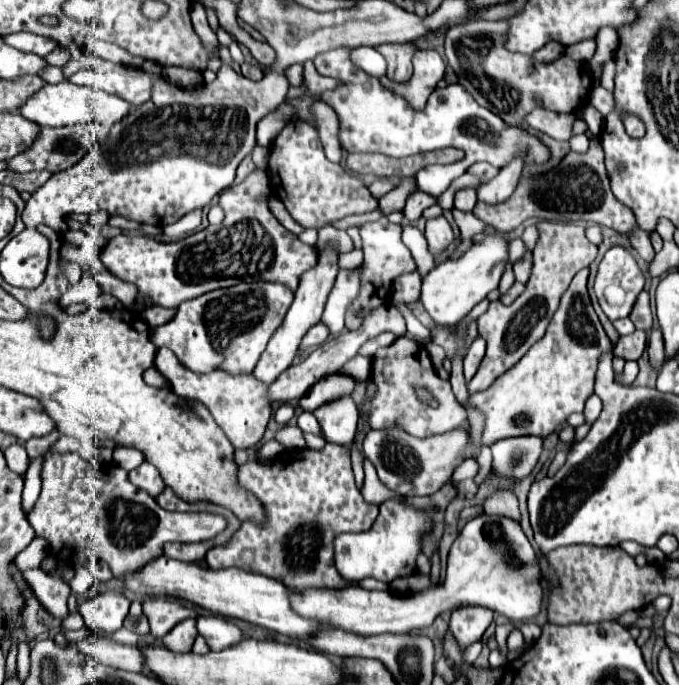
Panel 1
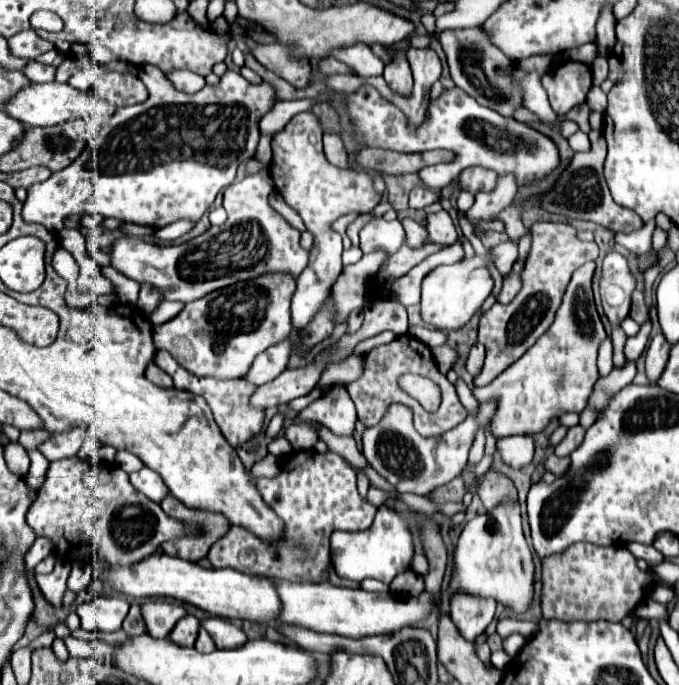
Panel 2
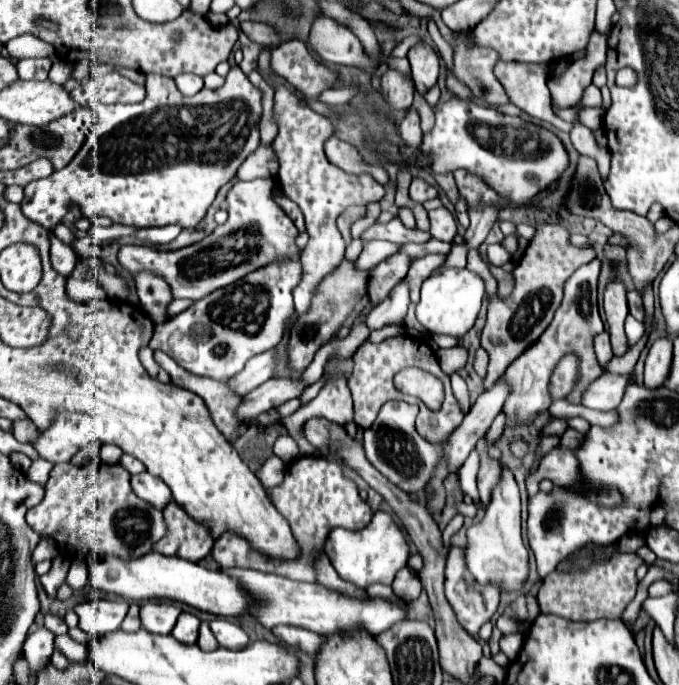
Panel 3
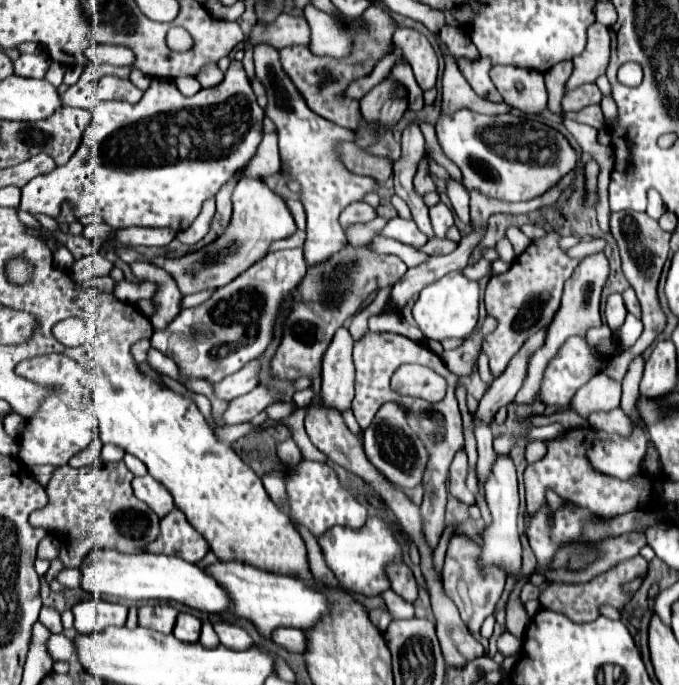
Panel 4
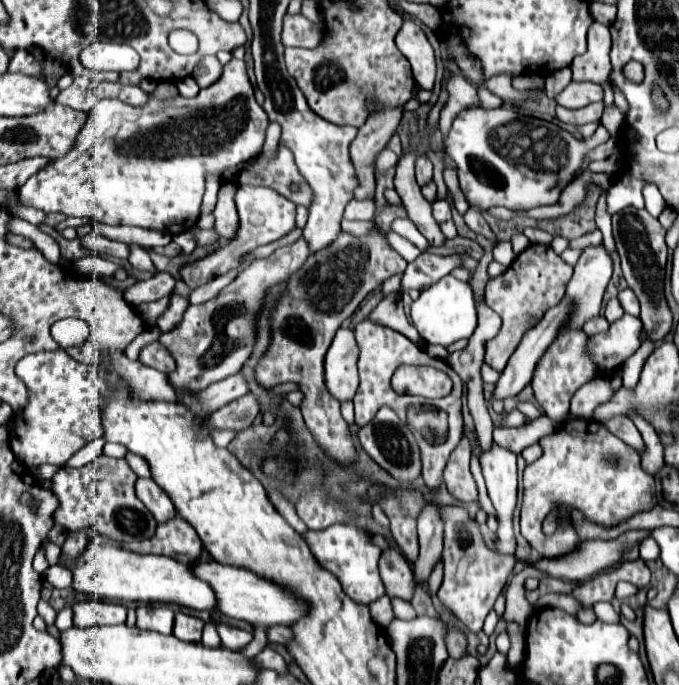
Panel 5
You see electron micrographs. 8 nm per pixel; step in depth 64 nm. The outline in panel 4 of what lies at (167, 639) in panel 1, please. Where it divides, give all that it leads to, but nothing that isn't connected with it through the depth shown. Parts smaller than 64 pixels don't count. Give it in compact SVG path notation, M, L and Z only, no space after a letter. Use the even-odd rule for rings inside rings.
M180 612L172 634L174 634L178 640L182 640L182 642L198 642L200 626L202 626L202 622L200 622L196 616L186 614L186 612Z

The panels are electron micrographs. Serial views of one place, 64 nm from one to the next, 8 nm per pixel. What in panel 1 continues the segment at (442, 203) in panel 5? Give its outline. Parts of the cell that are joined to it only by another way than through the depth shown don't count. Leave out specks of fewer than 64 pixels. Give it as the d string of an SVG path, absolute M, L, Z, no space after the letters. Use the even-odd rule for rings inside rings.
M438 216L438 218L432 218L426 222L426 232L424 232L426 240L428 240L428 250L430 254L440 260L440 256L448 250L448 246L452 244L454 240L454 234L452 234L452 228L450 224L446 222L444 216Z

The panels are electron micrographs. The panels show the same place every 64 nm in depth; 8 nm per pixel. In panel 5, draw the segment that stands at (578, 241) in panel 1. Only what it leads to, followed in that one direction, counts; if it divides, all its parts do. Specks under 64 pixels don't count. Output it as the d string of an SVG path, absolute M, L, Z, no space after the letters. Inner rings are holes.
M530 244L520 256L516 256L516 260L504 274L488 280L486 304L502 318L502 328L498 336L492 338L486 348L486 362L496 372L502 372L506 368L506 362L518 348L524 332L528 332L528 328L538 324L550 306L560 304L570 278L572 278L572 266L566 264L562 256L552 250L550 244L548 246Z

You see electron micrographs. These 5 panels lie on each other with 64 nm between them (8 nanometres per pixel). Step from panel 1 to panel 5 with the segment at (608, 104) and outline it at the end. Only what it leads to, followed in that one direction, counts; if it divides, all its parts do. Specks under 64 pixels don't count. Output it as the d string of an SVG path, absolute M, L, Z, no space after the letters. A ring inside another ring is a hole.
M570 82L556 102L570 110L584 108L592 102L602 102L602 86L594 82Z

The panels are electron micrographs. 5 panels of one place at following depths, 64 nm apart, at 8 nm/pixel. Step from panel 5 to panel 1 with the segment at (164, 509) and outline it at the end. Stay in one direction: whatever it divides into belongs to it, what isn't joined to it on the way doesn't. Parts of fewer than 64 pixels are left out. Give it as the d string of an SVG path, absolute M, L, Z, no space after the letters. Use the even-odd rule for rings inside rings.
M142 462L140 468L134 468L130 472L130 482L136 484L138 488L144 488L150 496L158 496L164 490L164 480L158 468L148 462Z

